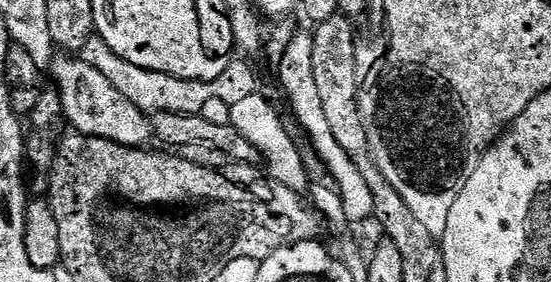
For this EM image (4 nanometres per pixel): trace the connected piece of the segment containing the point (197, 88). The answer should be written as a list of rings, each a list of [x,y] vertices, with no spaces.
[[[94,37],[84,46],[83,54],[88,63],[94,65],[94,69],[98,69],[98,73],[102,73],[102,77],[106,77],[106,81],[110,81],[110,85],[114,85],[114,89],[118,89],[118,93],[122,93],[122,97],[126,97],[126,101],[138,105],[140,111],[152,115],[158,113],[198,115],[202,105],[206,105],[206,101],[210,101],[210,97],[226,99],[233,104],[242,101],[242,97],[251,95],[254,91],[254,87],[248,84],[252,75],[244,63],[233,62],[230,70],[221,75],[220,78],[214,79],[210,83],[199,83],[193,79],[179,79],[178,77],[170,77],[166,73],[158,73],[150,69],[142,69],[138,65],[130,65],[130,61],[118,57],[118,53],[114,53],[114,49],[107,47],[98,37]]]

